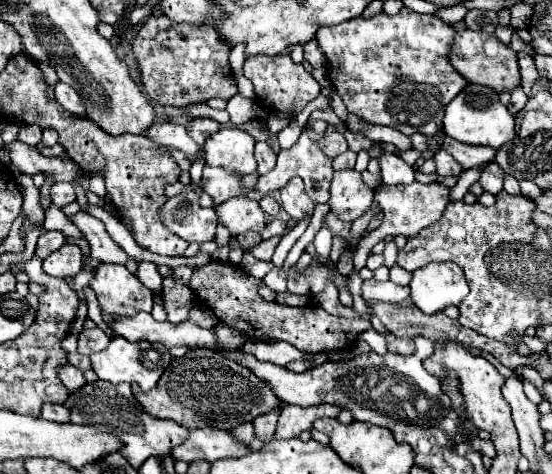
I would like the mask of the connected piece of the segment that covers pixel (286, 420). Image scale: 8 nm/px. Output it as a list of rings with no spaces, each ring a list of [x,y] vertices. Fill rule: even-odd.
[[[283,405],[277,421],[275,439],[299,437],[303,431],[313,427],[313,421],[319,417],[337,417],[339,407],[333,405],[315,405],[315,407],[299,407],[299,405]]]

